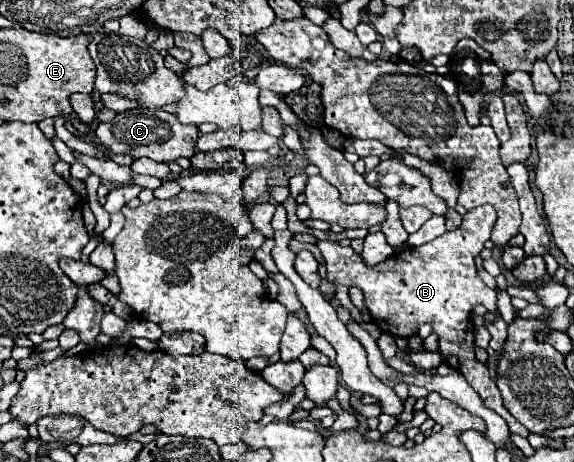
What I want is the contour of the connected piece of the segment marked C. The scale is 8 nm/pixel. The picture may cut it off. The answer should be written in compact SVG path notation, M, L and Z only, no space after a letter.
M133 108L123 114L115 114L115 118L109 122L101 122L95 130L95 138L111 154L129 154L135 160L147 156L157 162L171 162L179 156L191 158L195 154L195 142L199 138L199 130L195 124L191 126L181 124L175 114L169 114L165 110Z

